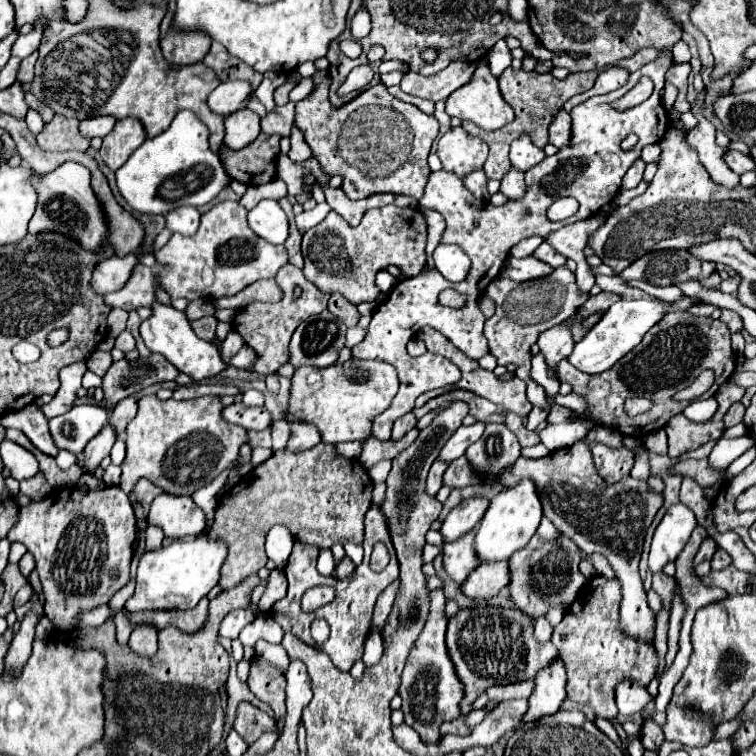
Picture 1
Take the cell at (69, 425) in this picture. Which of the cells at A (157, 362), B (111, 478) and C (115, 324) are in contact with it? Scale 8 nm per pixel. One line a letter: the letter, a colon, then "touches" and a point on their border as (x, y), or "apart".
A: touches (105, 409)
B: apart
C: apart

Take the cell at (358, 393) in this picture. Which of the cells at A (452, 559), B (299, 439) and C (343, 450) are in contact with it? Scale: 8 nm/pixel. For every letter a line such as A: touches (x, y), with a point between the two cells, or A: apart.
A: apart
B: touches (314, 426)
C: touches (347, 441)

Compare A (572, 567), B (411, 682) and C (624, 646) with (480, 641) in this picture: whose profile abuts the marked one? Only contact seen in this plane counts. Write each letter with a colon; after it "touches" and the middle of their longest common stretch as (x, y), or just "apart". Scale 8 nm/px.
A: touches (524, 613)
B: touches (454, 667)
C: touches (555, 647)

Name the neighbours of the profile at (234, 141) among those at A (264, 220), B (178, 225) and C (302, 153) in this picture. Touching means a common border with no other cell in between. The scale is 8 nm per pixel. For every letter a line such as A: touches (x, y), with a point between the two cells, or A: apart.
A: apart
B: apart
C: apart

